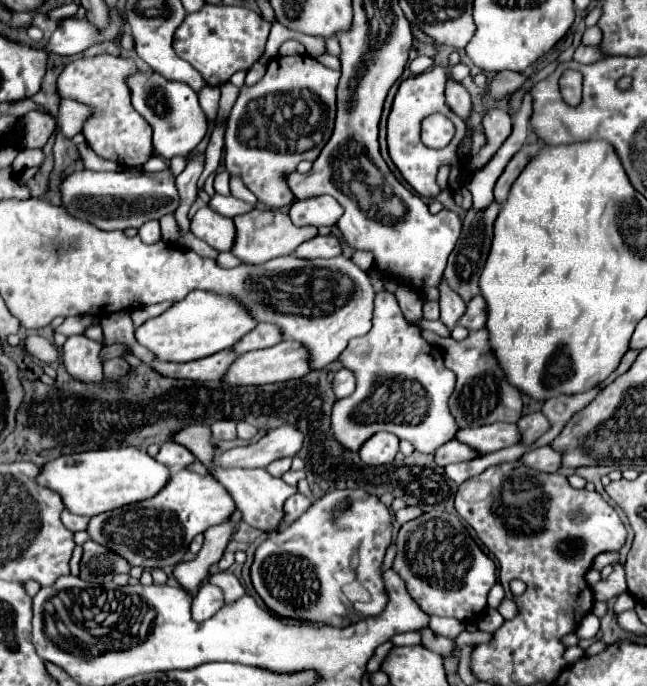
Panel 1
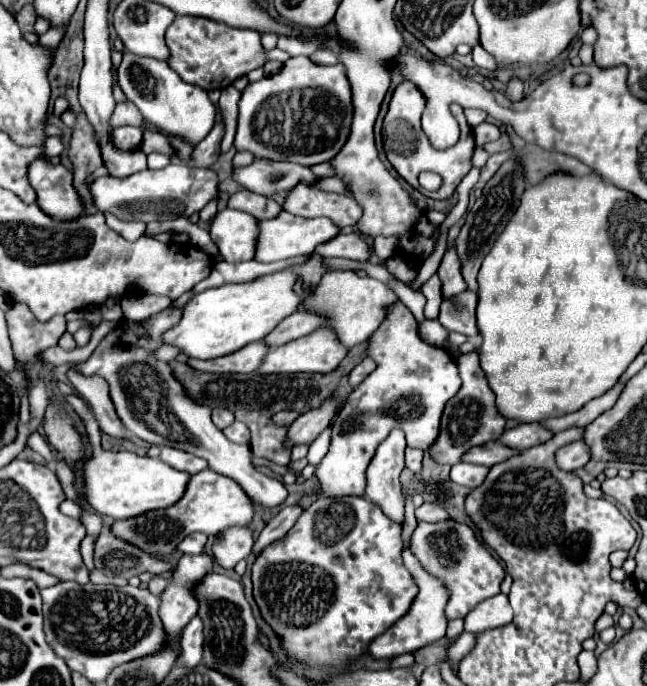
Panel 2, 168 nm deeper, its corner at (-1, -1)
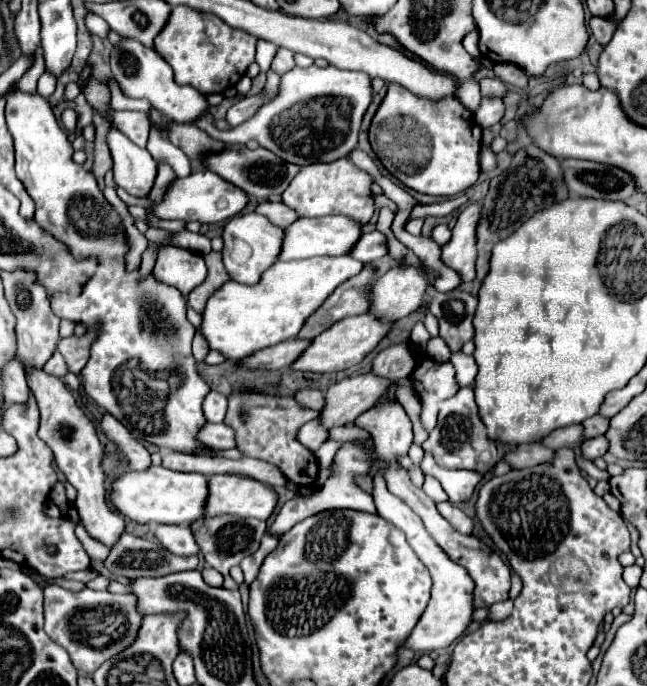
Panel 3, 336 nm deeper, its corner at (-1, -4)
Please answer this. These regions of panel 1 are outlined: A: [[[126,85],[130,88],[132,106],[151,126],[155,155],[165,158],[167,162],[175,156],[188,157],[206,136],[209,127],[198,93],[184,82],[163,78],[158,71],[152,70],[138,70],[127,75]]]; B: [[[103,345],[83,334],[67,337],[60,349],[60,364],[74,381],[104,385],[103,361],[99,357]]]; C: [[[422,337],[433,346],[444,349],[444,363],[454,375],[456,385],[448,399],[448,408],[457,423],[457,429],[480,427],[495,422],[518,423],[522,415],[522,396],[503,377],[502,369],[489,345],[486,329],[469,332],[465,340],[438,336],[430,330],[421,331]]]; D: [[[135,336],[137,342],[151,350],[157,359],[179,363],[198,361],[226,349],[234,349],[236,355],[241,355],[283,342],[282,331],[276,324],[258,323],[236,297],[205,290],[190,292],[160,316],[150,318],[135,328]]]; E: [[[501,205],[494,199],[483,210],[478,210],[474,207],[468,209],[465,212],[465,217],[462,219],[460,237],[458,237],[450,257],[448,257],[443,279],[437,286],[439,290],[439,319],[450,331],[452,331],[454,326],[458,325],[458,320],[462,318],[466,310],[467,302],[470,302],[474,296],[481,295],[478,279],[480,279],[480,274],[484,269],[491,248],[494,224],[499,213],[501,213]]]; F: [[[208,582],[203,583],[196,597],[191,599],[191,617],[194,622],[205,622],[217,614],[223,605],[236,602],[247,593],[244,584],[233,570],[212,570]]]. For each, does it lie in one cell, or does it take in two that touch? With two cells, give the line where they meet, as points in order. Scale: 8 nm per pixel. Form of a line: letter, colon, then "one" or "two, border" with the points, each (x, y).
A: one
B: one
C: one
D: two, border (259, 323), (245, 335), (233, 348)
E: two, border (443, 279), (455, 291), (466, 303)
F: two, border (208, 581), (222, 592), (224, 604)

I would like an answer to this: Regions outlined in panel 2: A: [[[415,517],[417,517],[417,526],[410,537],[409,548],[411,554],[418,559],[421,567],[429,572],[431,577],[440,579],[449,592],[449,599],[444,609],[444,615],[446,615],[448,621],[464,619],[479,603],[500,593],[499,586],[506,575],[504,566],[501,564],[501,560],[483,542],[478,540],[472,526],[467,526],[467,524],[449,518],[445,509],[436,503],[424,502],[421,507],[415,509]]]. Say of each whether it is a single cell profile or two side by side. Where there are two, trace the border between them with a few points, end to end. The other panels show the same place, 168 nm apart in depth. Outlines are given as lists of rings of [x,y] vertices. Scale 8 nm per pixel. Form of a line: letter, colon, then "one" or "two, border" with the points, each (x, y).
A: two, border (448, 518), (436, 521), (419, 520), (417, 522)

